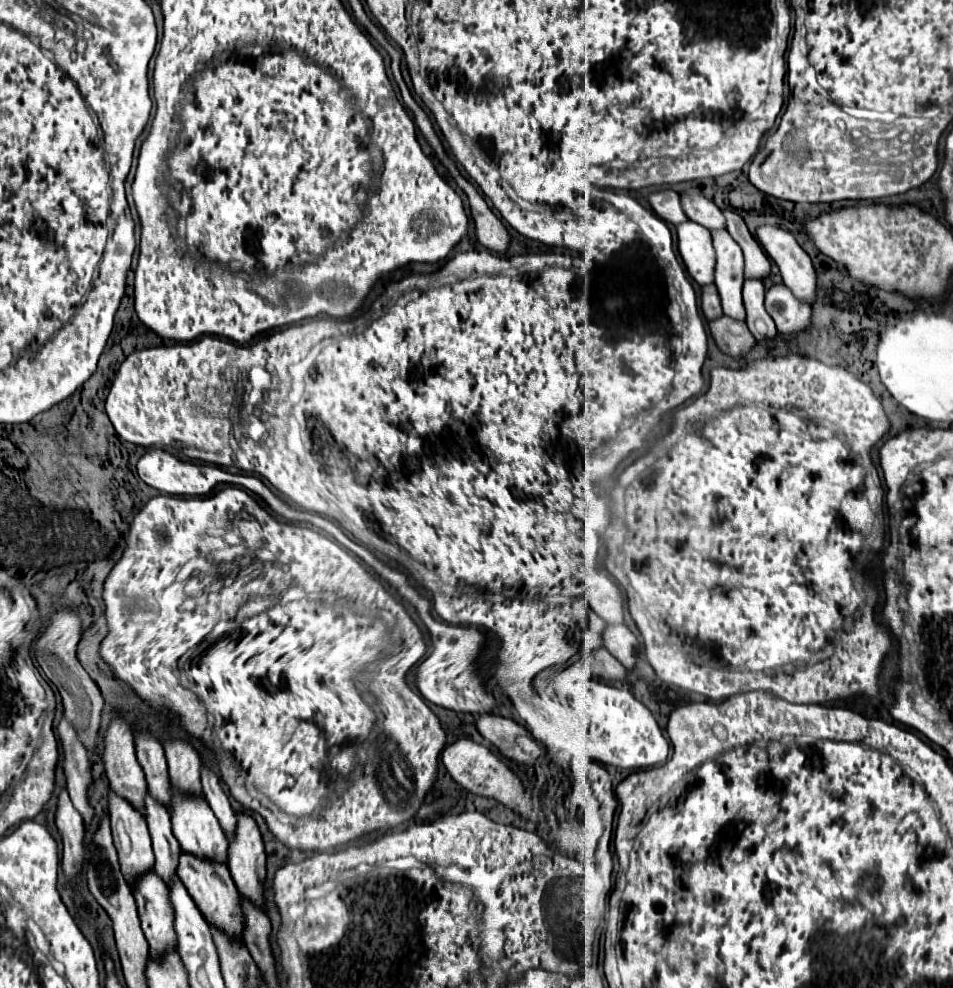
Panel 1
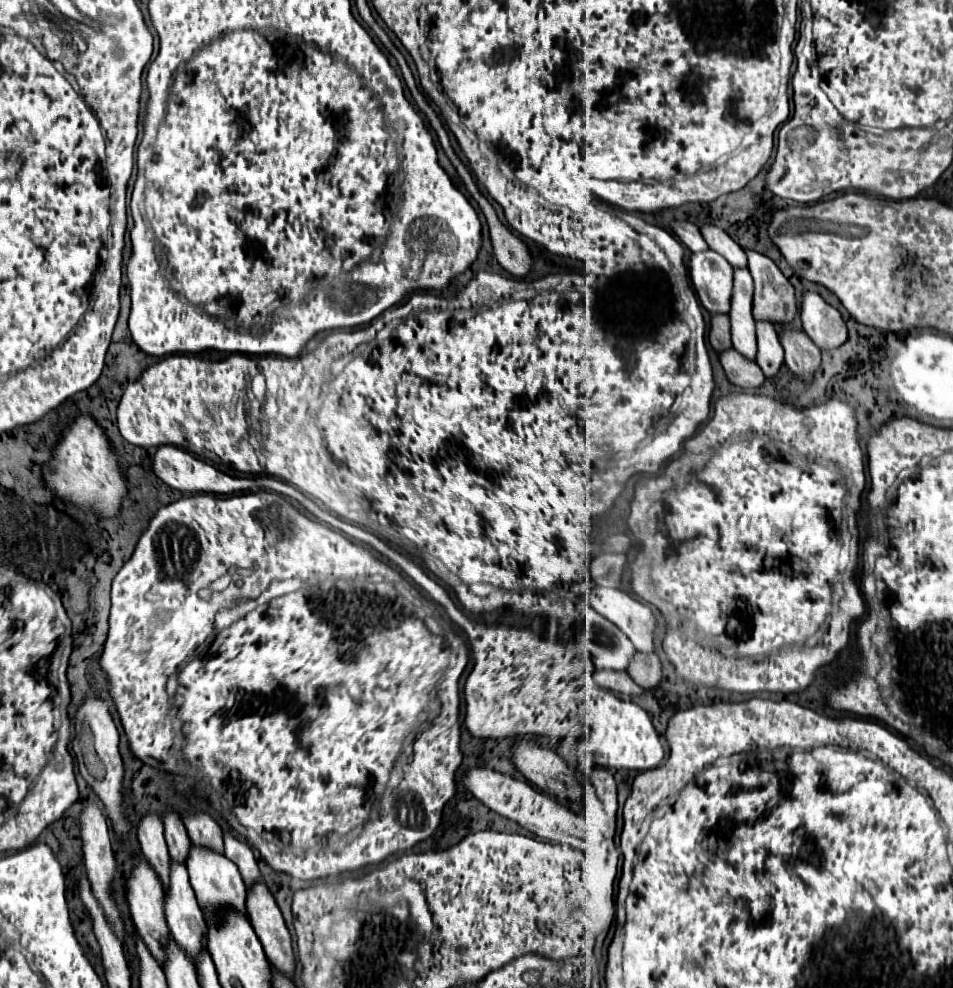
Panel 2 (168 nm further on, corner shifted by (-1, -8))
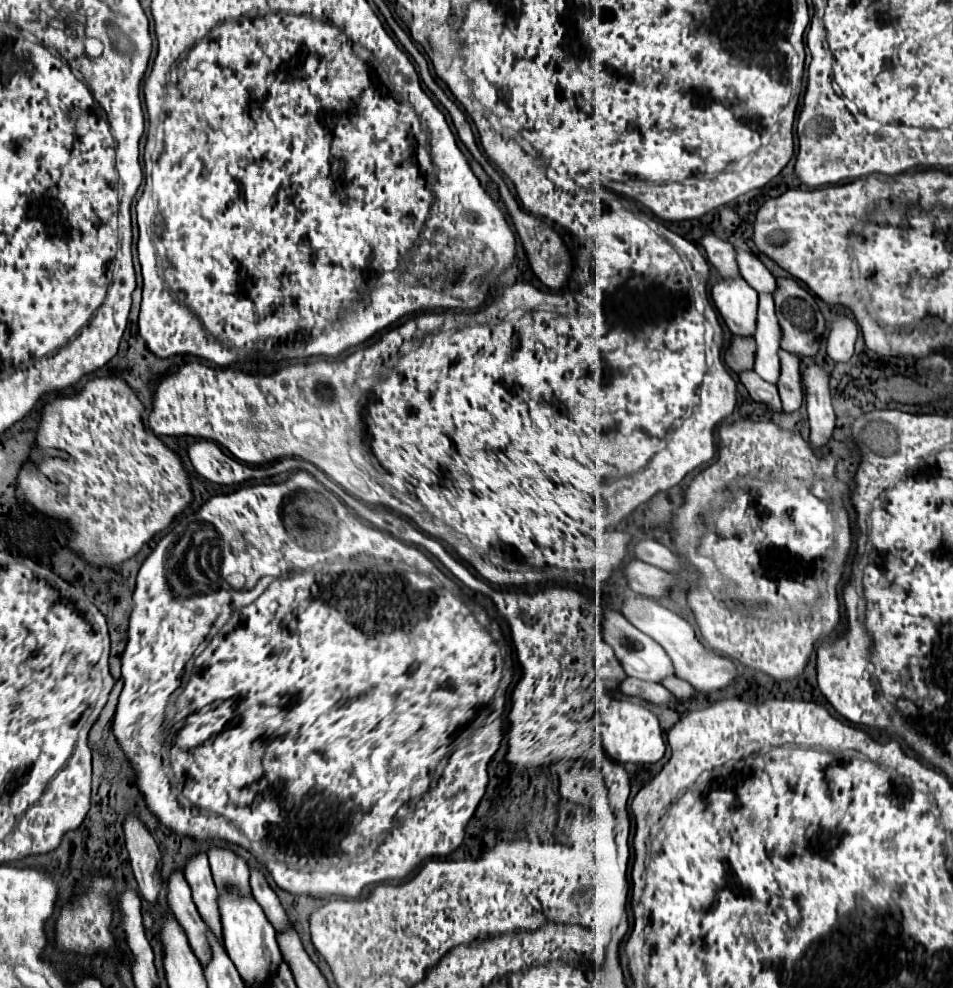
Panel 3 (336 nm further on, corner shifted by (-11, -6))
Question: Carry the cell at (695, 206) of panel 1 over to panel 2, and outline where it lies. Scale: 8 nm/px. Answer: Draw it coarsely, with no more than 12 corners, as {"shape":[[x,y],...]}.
{"shape":[[701,224],[707,246],[729,260],[747,266],[743,248],[719,226]]}

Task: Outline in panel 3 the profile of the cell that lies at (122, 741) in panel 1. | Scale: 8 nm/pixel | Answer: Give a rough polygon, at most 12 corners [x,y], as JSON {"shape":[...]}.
{"shape":[[181,872],[169,878],[169,906],[199,962],[207,962],[207,924]]}

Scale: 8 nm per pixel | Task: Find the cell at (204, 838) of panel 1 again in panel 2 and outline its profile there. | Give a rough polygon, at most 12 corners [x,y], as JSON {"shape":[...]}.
{"shape":[[191,844],[185,864],[211,924],[245,912],[245,882],[225,854]]}

